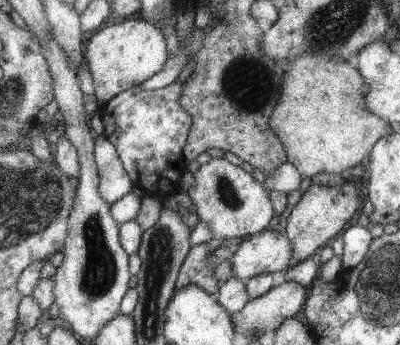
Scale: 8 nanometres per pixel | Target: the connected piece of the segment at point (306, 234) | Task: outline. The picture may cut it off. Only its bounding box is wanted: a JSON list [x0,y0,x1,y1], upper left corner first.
[284,182,362,264]

